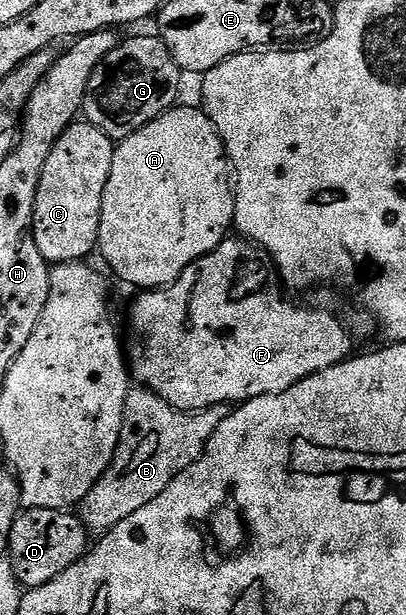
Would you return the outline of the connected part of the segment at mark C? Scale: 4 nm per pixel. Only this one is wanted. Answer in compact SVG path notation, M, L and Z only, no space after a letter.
M85 120L74 121L56 140L44 164L34 205L34 239L36 248L40 248L40 256L44 256L46 262L80 262L89 259L90 253L95 253L100 232L104 188L108 184L108 172L112 172L115 145L115 139L108 137L100 128Z

